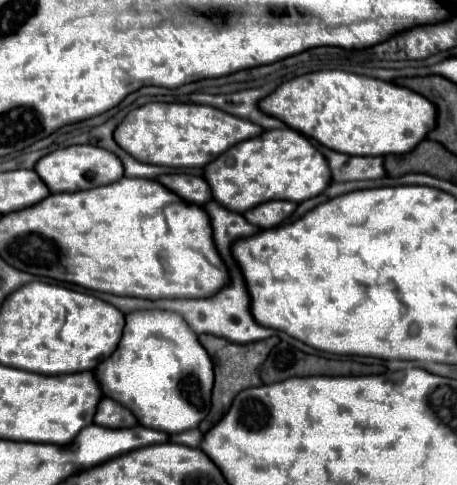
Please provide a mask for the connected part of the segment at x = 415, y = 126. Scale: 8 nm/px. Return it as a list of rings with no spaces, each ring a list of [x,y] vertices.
[[[320,70],[312,74],[298,76],[282,86],[278,86],[270,96],[260,102],[266,114],[278,116],[290,128],[318,140],[322,146],[358,156],[388,156],[388,154],[408,154],[416,148],[434,128],[434,104],[426,96],[418,96],[408,88],[392,82],[384,82],[370,76],[358,76],[344,70]]]

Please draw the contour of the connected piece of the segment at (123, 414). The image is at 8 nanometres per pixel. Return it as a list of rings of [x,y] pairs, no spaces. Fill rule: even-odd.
[[[102,398],[94,416],[96,424],[102,424],[106,428],[134,428],[138,424],[136,416],[122,404],[110,398]]]

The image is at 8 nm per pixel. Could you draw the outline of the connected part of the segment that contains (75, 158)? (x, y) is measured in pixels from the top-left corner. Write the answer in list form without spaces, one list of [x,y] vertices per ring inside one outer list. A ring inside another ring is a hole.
[[[90,144],[54,150],[40,158],[34,170],[46,182],[50,192],[76,192],[82,188],[96,188],[102,184],[112,184],[114,180],[120,180],[124,176],[124,166],[118,156],[114,156],[114,152]]]

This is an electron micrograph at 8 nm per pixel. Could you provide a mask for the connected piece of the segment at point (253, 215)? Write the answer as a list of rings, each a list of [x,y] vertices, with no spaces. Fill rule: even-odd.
[[[270,200],[266,204],[246,210],[244,216],[250,224],[266,230],[266,228],[274,228],[274,226],[282,224],[284,220],[288,220],[292,216],[292,212],[296,210],[296,206],[298,206],[296,202],[288,202],[288,200]]]

